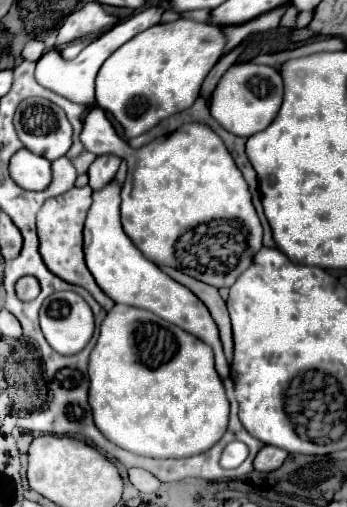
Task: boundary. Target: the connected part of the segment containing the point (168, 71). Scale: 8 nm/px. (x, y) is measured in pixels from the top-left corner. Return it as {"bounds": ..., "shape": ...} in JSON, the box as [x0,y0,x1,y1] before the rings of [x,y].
{"bounds":[96,20,224,140],"shape":[[[176,20],[168,24],[156,24],[140,34],[136,34],[132,40],[128,40],[124,46],[120,46],[100,68],[96,76],[96,104],[108,112],[114,114],[114,118],[124,128],[126,140],[132,140],[150,128],[154,128],[160,120],[182,112],[194,104],[198,98],[200,86],[206,78],[206,74],[212,70],[212,66],[220,60],[224,48],[224,34],[220,28],[206,24],[206,22],[194,22],[194,20]]]}

